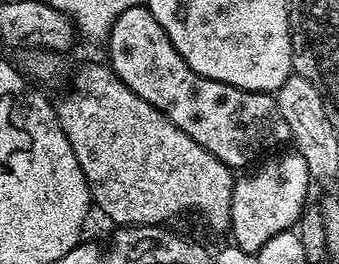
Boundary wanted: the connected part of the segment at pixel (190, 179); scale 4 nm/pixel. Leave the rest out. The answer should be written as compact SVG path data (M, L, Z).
M87 63L75 75L75 88L60 103L54 104L55 115L61 129L81 165L81 173L87 182L92 204L103 215L108 215L115 225L125 227L150 227L167 225L174 215L182 211L196 211L215 231L226 232L231 225L231 198L236 176L232 168L220 163L193 137L189 137L173 121L169 121L149 101L137 97L116 77L110 66Z

